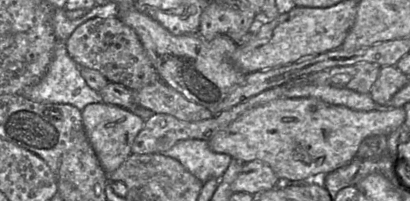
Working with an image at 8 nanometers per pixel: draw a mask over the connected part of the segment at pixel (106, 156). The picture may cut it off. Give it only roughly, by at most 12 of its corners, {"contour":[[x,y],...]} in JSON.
{"contour":[[104,102],[81,111],[107,174],[132,154],[145,121]]}

